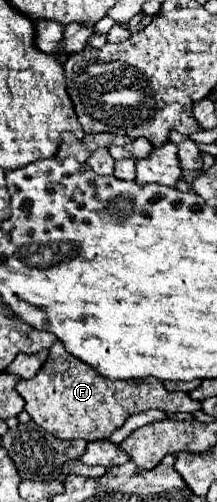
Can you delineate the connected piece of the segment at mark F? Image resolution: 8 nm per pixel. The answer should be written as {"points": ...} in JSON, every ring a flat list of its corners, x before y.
{"points":[[57,340,49,350,49,358,35,378,19,380,17,392,25,400,31,418,59,440,103,440,125,424,131,414,159,408,165,412,197,412,201,404,185,392,169,392,157,378,149,380,109,380,97,374,89,364,77,360]]}

